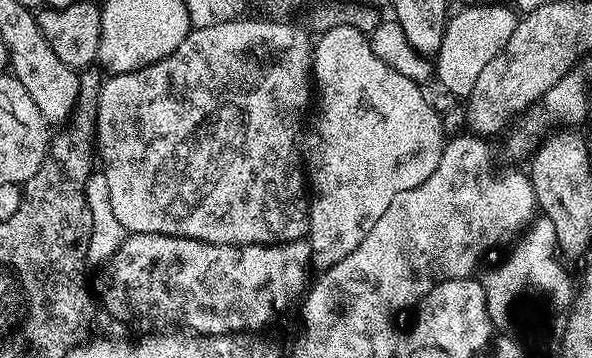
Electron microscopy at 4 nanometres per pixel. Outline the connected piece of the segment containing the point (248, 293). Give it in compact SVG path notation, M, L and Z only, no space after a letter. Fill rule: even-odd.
M139 233L127 236L121 247L117 249L108 262L110 270L106 273L106 305L111 313L120 321L134 320L142 331L189 331L204 337L216 335L254 335L262 329L277 313L282 313L294 300L307 292L311 284L310 261L312 262L312 248L309 240L283 241L276 245L217 245L207 241L197 241L187 237L169 237L159 233Z

